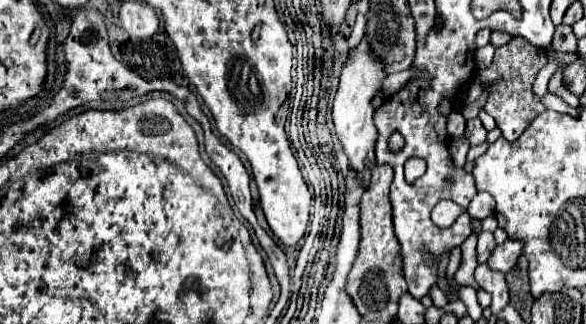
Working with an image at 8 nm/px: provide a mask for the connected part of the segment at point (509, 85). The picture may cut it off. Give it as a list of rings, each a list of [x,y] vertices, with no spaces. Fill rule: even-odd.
[[[517,35],[511,37],[507,45],[495,49],[493,63],[487,69],[477,71],[477,81],[483,85],[483,89],[487,89],[487,103],[483,109],[497,121],[497,127],[501,129],[507,141],[515,141],[525,131],[525,127],[529,127],[529,123],[541,111],[545,111],[539,97],[535,97],[531,91],[535,75],[545,63],[547,63],[545,49],[533,47],[523,37]]]

